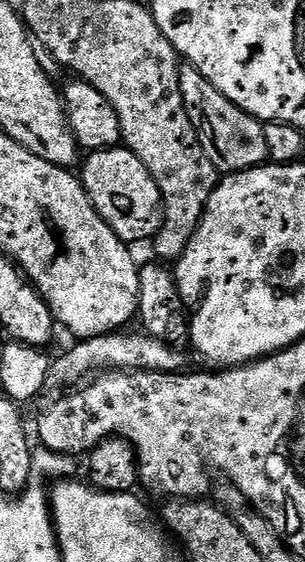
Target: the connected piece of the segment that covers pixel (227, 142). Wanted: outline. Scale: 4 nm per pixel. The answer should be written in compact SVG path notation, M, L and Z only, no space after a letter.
M181 63L178 86L182 90L182 102L194 126L198 142L206 158L210 158L210 162L216 167L217 173L245 172L261 167L268 160L264 124L230 102L230 98L219 92L193 64Z

